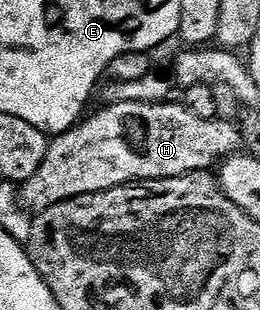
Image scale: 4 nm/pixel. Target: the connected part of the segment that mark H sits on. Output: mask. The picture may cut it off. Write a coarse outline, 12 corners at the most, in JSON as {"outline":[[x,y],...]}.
{"outline":[[110,102],[53,137],[20,195],[37,214],[243,151],[235,121]]}

